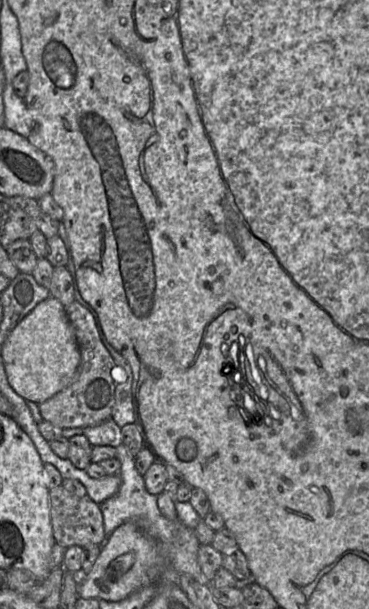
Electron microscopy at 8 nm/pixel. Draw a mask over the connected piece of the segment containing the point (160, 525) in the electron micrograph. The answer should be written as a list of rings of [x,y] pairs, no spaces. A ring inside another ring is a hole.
[[[122,443],[115,448],[117,452],[116,458],[121,462],[119,472],[121,485],[115,495],[100,504],[106,538],[120,525],[128,521],[133,521],[146,535],[157,542],[159,553],[163,557],[163,569],[168,569],[169,564],[180,575],[189,575],[199,583],[209,584],[204,578],[198,563],[200,543],[196,538],[194,530],[186,527],[179,519],[171,521],[161,514],[158,508],[157,496],[147,491],[143,476],[135,468],[134,457],[130,455]]]

